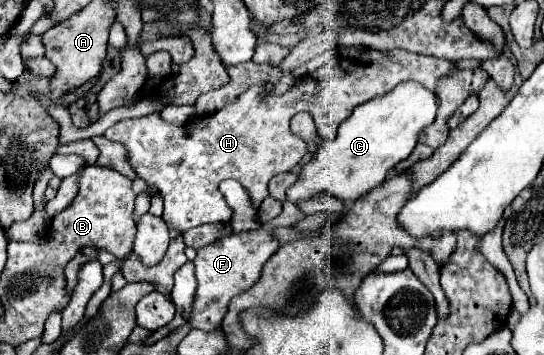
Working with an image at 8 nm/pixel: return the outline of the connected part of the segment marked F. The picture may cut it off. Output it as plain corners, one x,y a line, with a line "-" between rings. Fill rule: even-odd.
284,201
282,213
274,219
264,223
260,229
254,231
244,231
244,233
230,233
226,237
220,237
218,241
198,249
198,255
194,259
196,265
196,279
198,279
198,291
196,291
196,301
194,301
194,313
192,313
192,327
202,329
202,331
214,331
220,327
228,303
234,295
250,289
260,277
262,265
268,261
272,253
280,247
278,239
272,235
276,227
292,227
298,221
304,219
304,213
290,201
-
274,241
274,243
272,243

